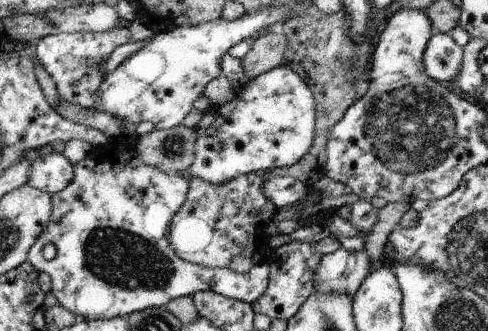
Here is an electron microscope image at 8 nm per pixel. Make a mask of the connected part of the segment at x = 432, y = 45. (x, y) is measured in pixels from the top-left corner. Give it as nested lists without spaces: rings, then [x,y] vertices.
[[[440,33],[428,42],[424,65],[429,76],[437,82],[454,82],[464,62],[464,47],[451,34]]]

